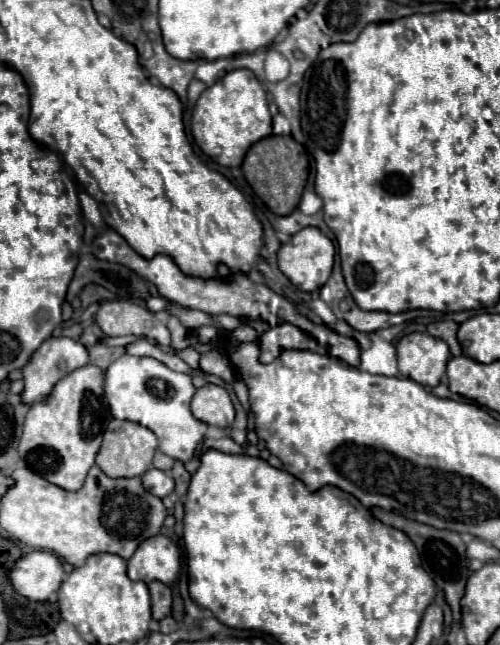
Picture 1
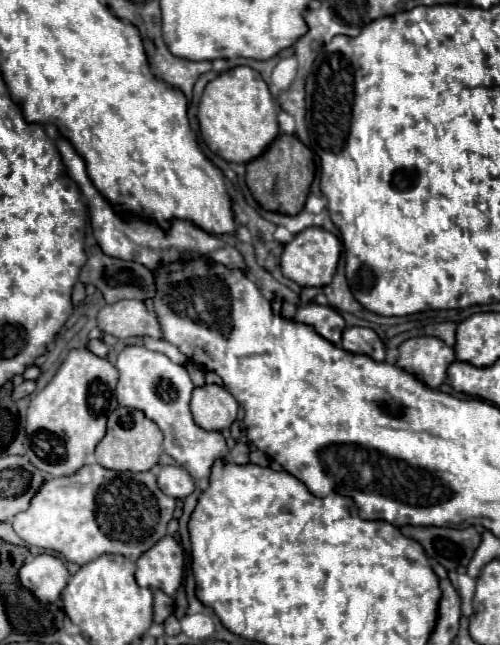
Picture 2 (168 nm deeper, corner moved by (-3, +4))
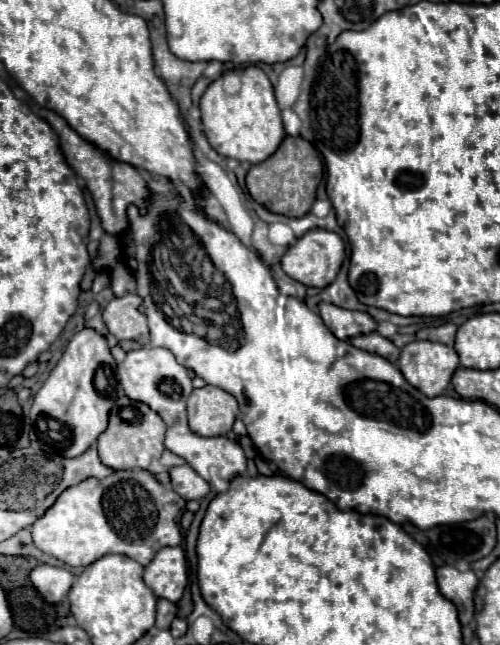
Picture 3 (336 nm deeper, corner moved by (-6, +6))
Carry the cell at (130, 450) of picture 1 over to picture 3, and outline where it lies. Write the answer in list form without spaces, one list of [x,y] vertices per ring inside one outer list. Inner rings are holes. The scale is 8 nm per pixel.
[[[125,395],[115,401],[115,407],[109,413],[109,427],[97,439],[101,463],[111,469],[147,469],[153,459],[159,459],[165,451],[163,437],[165,437],[165,423],[163,419],[149,409],[149,405],[131,401]]]

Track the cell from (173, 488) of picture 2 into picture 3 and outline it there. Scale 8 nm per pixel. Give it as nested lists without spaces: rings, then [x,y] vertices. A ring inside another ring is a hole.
[[[183,465],[183,467],[173,467],[169,469],[171,473],[171,485],[173,485],[173,491],[177,491],[183,499],[203,499],[211,485],[199,477],[189,465]]]

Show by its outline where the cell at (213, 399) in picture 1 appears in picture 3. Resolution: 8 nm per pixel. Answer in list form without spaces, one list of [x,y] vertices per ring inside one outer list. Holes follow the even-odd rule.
[[[213,385],[193,389],[187,401],[189,429],[201,437],[227,435],[233,429],[237,413],[235,397]]]

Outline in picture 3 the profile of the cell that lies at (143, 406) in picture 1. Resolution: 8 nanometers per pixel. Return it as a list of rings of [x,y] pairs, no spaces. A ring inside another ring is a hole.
[[[143,347],[137,351],[129,351],[125,361],[119,365],[119,379],[125,395],[131,401],[147,403],[155,413],[161,415],[161,419],[167,425],[165,433],[165,447],[173,451],[175,455],[183,457],[203,479],[211,479],[213,475],[219,475],[225,481],[231,481],[237,475],[243,475],[247,471],[245,453],[239,443],[229,441],[227,437],[199,437],[195,435],[187,425],[187,411],[185,403],[189,393],[193,391],[191,377],[187,375],[187,369],[179,365],[167,349],[159,347]]]

